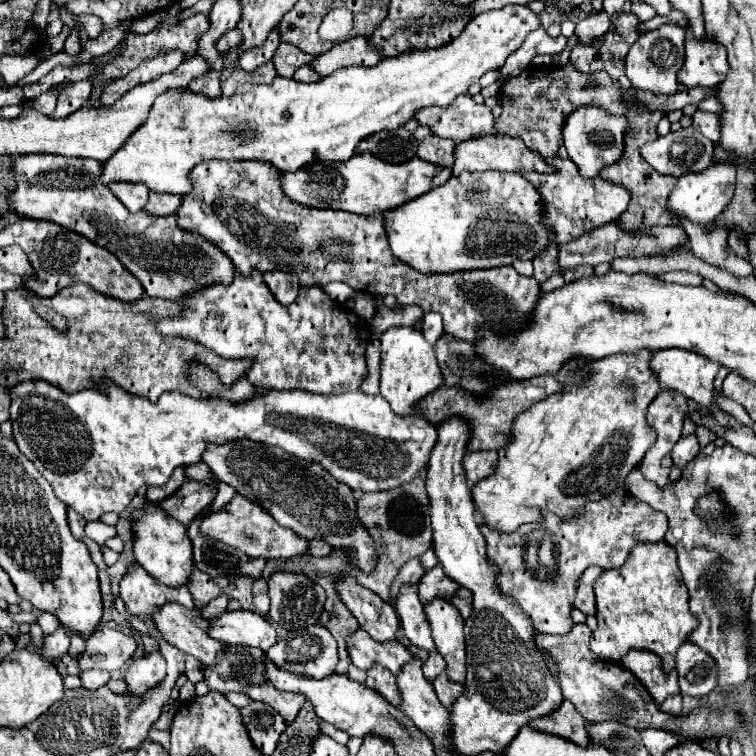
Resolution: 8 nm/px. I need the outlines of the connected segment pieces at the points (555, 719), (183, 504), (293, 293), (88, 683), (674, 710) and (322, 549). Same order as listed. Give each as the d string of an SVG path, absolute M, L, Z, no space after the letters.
M563 701L561 707L555 713L551 713L549 717L541 717L541 719L533 721L533 729L549 733L549 735L565 737L581 747L589 745L585 725L587 725L587 721L581 717L581 713L577 713L577 709L573 707L571 701Z
M185 481L171 497L159 501L157 505L169 513L169 517L181 521L185 527L205 509L217 495L217 485L205 485L197 481Z
M269 271L263 275L267 287L275 295L275 299L281 305L289 305L297 299L299 293L299 281L293 277L293 273L283 273L283 271Z
M87 669L87 671L81 671L81 681L83 681L85 689L99 689L99 687L107 685L109 673L99 671L99 669Z
M679 693L679 695L669 697L665 703L661 703L661 709L665 709L665 713L669 713L669 715L677 715L677 713L681 711L681 707L683 707L681 693Z
M313 539L311 541L311 555L327 557L331 551L333 551L333 547L327 541L323 541L323 539Z

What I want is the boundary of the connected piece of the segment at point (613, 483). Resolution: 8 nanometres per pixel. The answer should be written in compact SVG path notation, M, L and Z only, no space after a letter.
M647 349L593 361L589 365L591 377L583 385L565 383L561 395L551 395L521 413L513 425L513 441L499 451L495 473L475 485L475 501L483 523L497 531L511 533L525 523L541 521L541 513L521 513L523 509L551 511L561 519L579 517L585 513L587 501L599 501L609 491L621 487L629 471L639 465L655 441L655 433L645 421L647 405L659 393L659 383L649 369L649 361L651 351Z

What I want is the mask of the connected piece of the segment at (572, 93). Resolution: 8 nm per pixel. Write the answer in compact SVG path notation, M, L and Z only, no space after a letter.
M567 63L563 67L553 67L553 65L527 67L517 77L509 77L503 81L503 85L499 89L503 113L495 121L497 121L497 133L521 137L529 149L541 153L543 157L555 157L557 149L563 141L563 137L561 137L563 121L569 113L573 113L581 105L593 103L597 107L607 109L613 115L623 115L625 107L627 107L625 99L637 97L637 101L641 101L641 105L645 105L649 109L661 109L667 113L673 109L683 109L689 103L697 105L699 101L703 101L709 95L717 95L717 87L715 89L693 87L693 89L685 89L685 91L679 91L673 95L657 97L653 93L645 93L645 91L637 91L637 89L625 91L621 85L611 81L611 77L607 77L605 71L583 75L571 63Z

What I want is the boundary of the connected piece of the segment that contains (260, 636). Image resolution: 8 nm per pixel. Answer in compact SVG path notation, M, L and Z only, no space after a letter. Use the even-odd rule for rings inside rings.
M225 611L209 623L209 635L229 645L245 645L267 651L277 643L273 625L263 615L253 611Z

